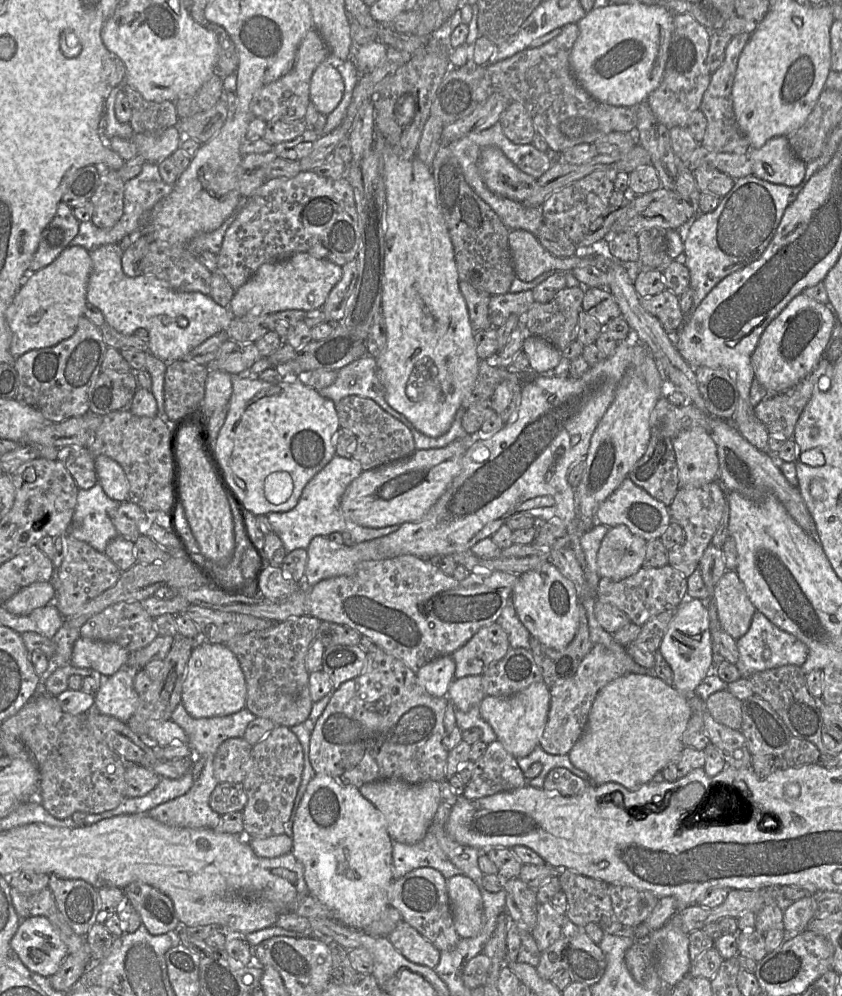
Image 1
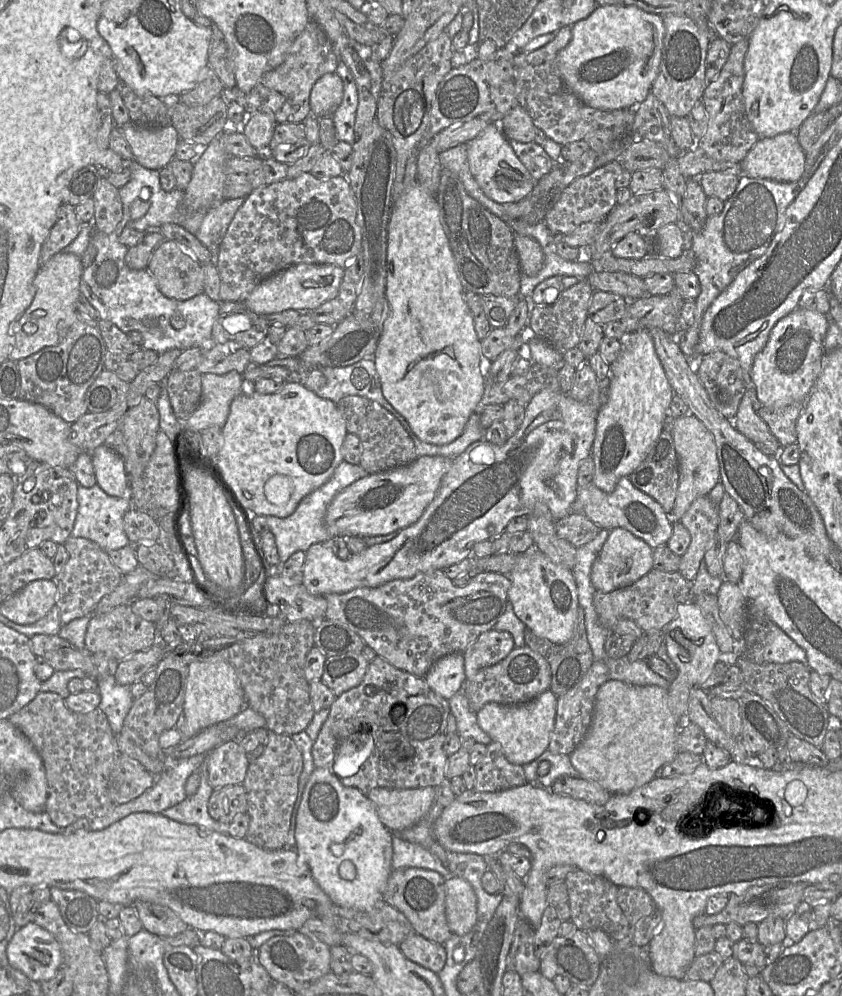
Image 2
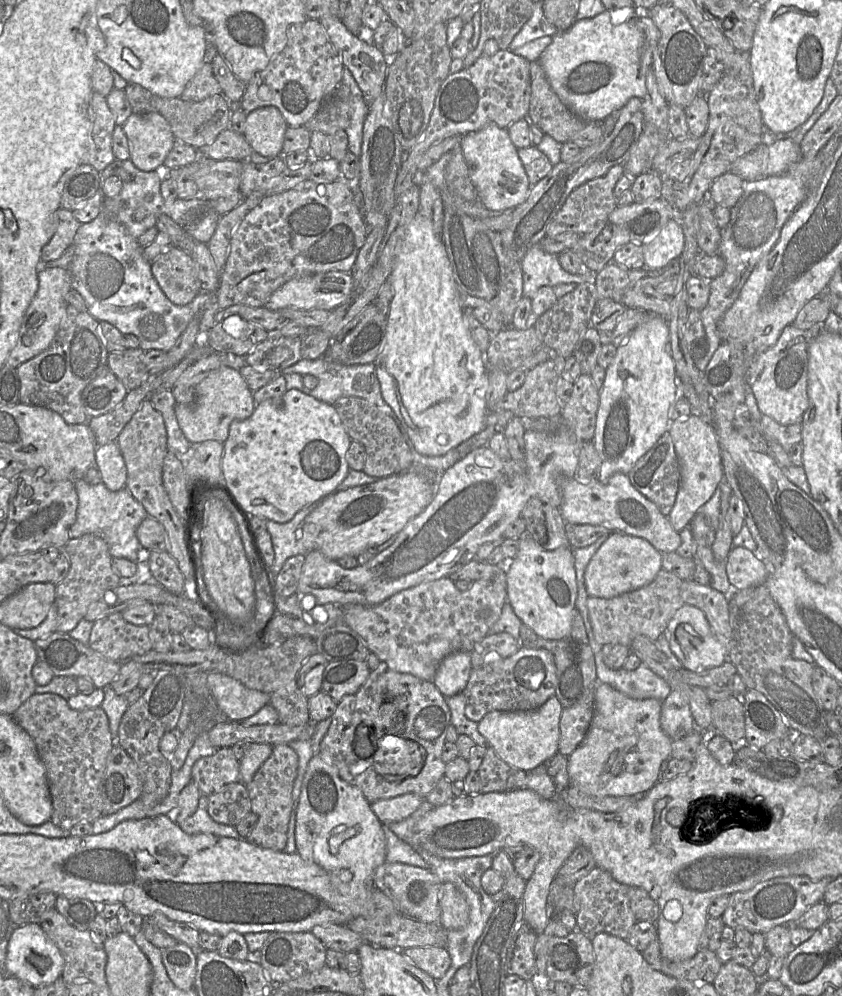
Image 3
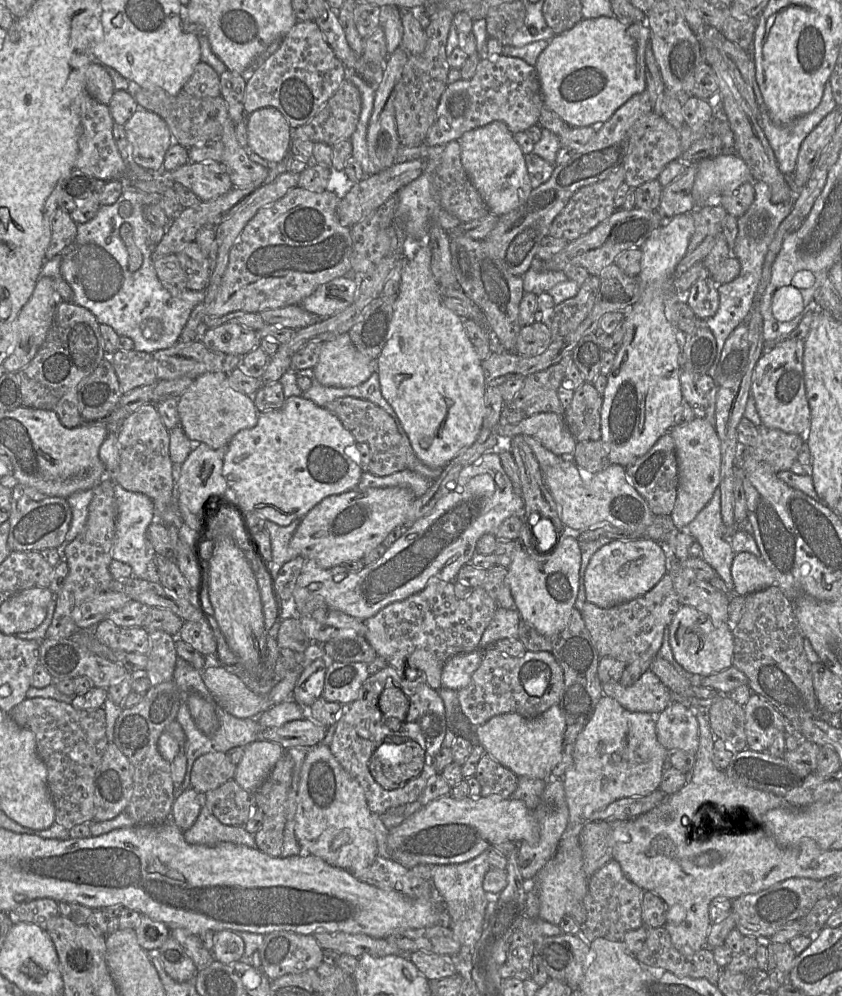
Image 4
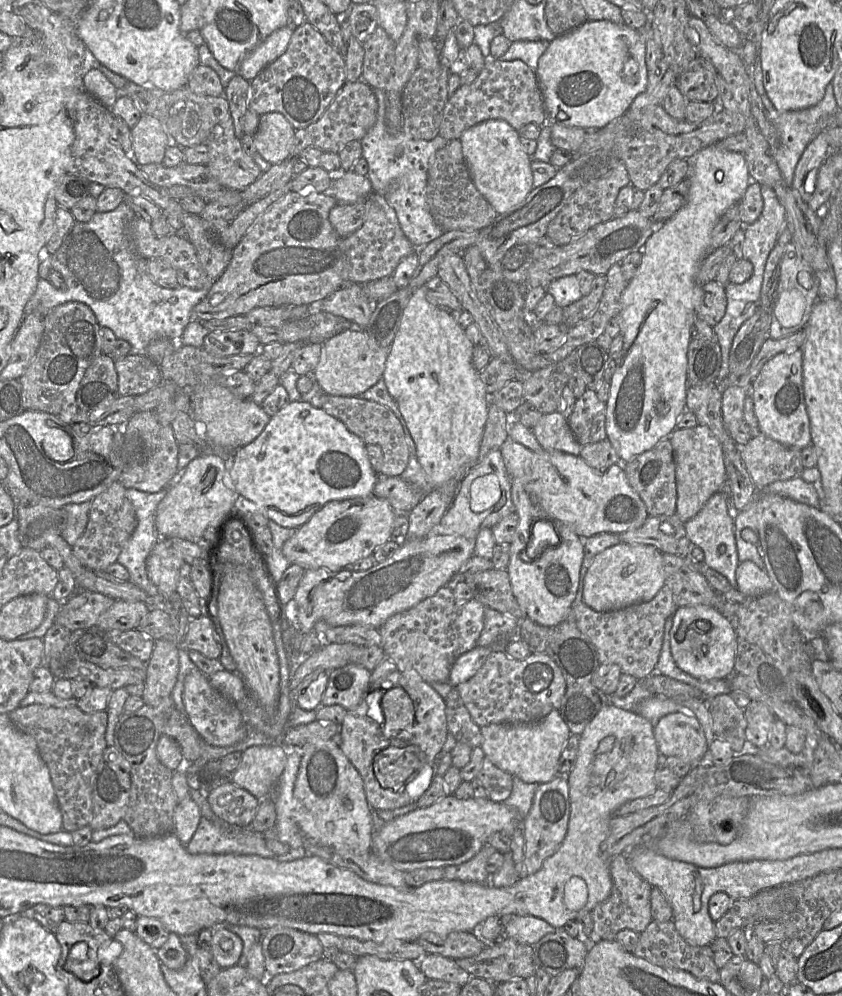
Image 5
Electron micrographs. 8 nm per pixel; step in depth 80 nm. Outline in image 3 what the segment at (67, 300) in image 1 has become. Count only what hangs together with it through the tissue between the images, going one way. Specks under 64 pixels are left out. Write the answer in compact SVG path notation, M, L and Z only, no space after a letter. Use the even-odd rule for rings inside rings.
M45 267L39 272L38 279L37 293L24 314L17 342L6 359L6 364L14 368L50 346L66 314L68 306L66 296L73 289L71 275L67 268Z

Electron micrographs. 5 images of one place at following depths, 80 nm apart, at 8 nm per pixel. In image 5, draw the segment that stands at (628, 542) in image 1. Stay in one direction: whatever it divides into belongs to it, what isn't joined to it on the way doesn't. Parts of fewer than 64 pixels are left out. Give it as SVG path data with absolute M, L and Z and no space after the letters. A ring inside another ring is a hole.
M620 542L598 553L584 579L583 601L599 612L650 601L665 584L663 553L655 546Z

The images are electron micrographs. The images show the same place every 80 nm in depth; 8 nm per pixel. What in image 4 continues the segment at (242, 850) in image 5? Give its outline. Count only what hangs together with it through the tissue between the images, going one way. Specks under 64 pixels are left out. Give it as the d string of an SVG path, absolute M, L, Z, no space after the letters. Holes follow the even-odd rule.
M206 808L206 813L206 820L208 820L207 822L211 822L211 825L208 825L208 823L206 825L202 824L204 821L202 819L200 823L196 823L192 829L185 831L183 835L187 843L196 845L216 845L222 842L232 842L235 844L245 845L250 848L256 848L254 835L247 832L243 826L228 826L222 824L208 808Z

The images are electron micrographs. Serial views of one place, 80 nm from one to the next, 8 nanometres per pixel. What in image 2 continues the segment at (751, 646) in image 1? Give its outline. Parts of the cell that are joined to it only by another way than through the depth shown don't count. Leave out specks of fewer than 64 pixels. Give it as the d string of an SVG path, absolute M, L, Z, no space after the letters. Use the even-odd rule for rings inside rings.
M776 624L771 627L766 637L763 660L764 663L808 663L805 650Z

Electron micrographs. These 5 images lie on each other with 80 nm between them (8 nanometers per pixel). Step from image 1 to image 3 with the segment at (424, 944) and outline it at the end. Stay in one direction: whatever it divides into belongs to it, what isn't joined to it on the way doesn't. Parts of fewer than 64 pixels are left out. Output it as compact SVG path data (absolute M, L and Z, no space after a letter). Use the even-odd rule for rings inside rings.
M411 947L404 949L403 954L416 967L435 980L440 979L451 965L451 958L445 947Z

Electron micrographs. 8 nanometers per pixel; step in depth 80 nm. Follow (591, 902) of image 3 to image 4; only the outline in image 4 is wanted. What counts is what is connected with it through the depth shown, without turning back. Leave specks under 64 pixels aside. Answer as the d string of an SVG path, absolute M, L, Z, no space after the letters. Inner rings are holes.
M611 859L588 878L587 893L582 905L587 918L581 926L580 935L588 942L599 937L611 941L622 941L625 933L644 925L642 920L642 898L644 890L632 883L623 873L619 863Z

